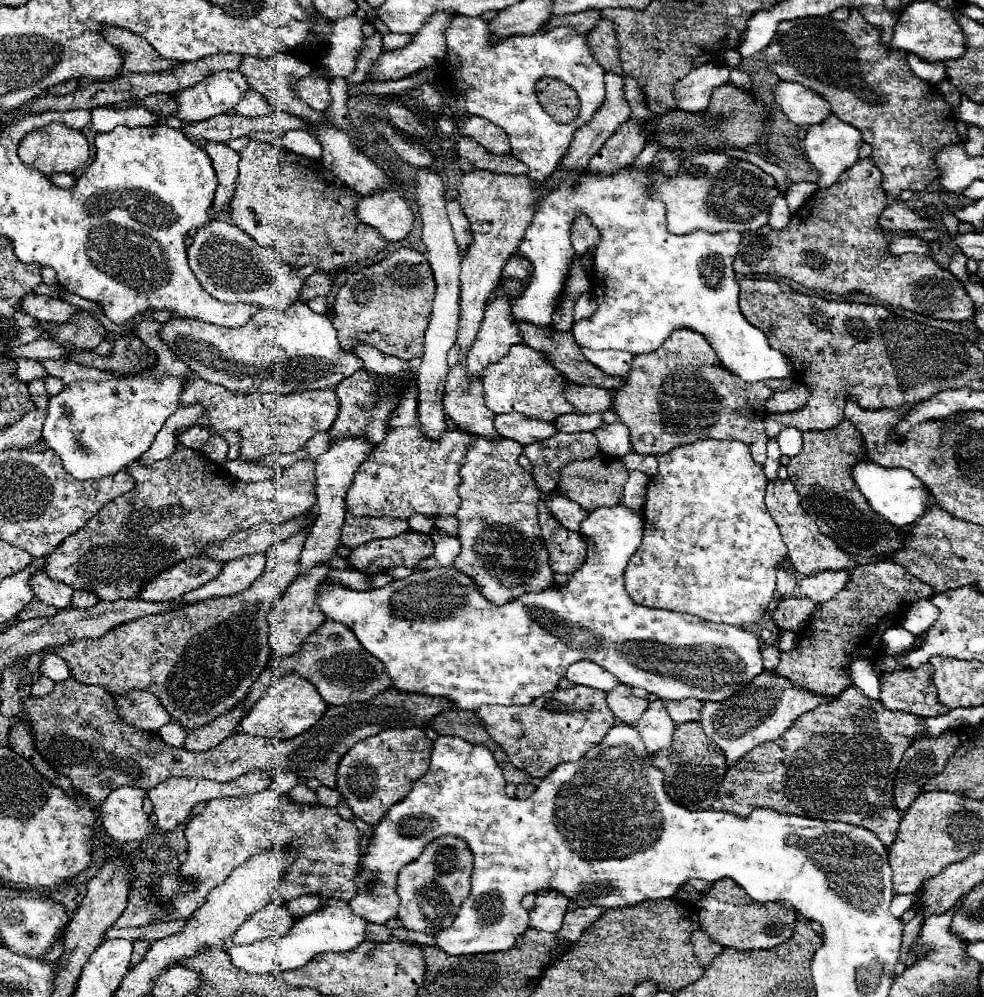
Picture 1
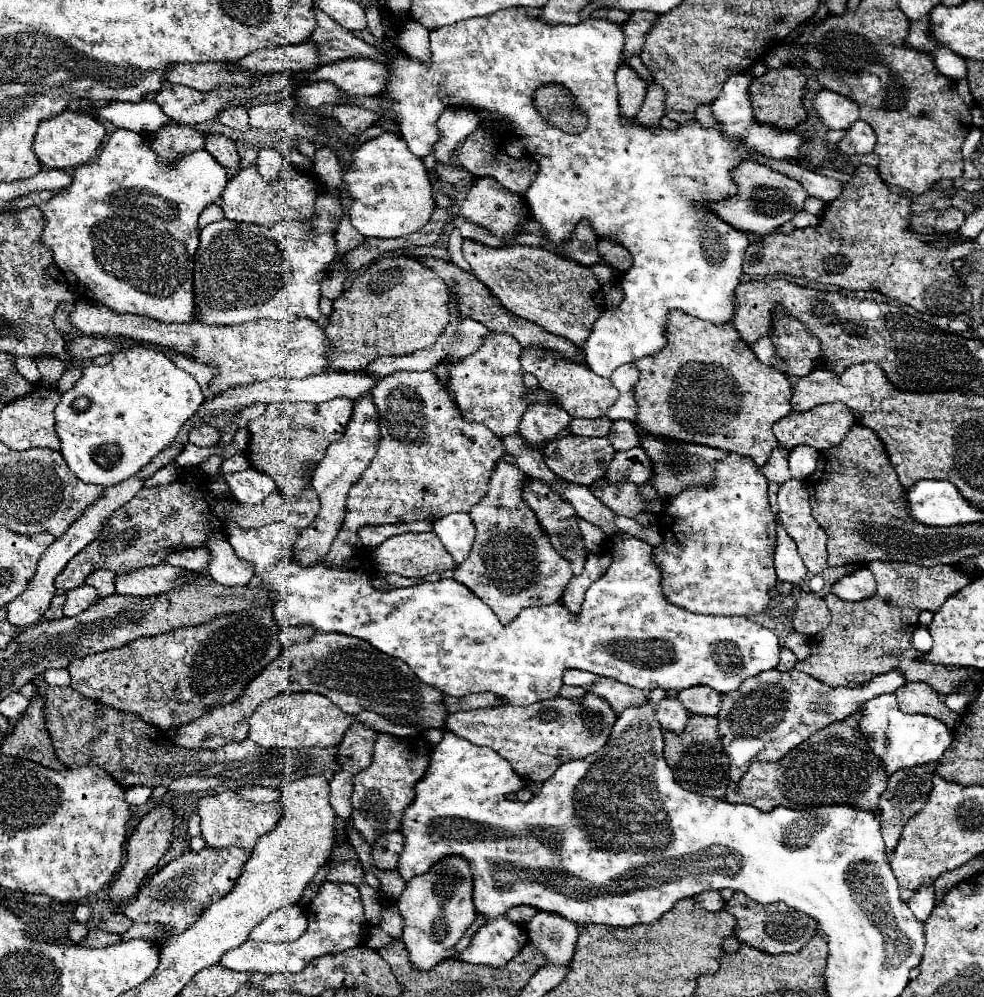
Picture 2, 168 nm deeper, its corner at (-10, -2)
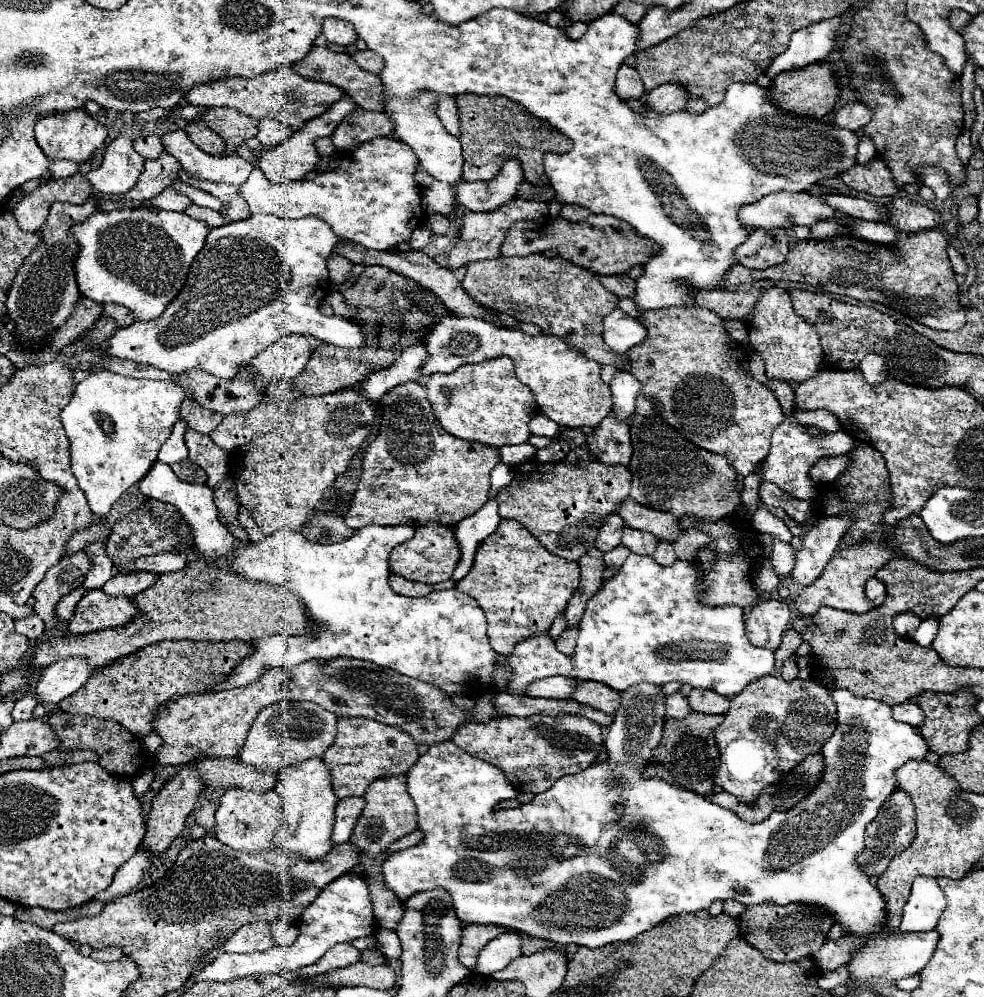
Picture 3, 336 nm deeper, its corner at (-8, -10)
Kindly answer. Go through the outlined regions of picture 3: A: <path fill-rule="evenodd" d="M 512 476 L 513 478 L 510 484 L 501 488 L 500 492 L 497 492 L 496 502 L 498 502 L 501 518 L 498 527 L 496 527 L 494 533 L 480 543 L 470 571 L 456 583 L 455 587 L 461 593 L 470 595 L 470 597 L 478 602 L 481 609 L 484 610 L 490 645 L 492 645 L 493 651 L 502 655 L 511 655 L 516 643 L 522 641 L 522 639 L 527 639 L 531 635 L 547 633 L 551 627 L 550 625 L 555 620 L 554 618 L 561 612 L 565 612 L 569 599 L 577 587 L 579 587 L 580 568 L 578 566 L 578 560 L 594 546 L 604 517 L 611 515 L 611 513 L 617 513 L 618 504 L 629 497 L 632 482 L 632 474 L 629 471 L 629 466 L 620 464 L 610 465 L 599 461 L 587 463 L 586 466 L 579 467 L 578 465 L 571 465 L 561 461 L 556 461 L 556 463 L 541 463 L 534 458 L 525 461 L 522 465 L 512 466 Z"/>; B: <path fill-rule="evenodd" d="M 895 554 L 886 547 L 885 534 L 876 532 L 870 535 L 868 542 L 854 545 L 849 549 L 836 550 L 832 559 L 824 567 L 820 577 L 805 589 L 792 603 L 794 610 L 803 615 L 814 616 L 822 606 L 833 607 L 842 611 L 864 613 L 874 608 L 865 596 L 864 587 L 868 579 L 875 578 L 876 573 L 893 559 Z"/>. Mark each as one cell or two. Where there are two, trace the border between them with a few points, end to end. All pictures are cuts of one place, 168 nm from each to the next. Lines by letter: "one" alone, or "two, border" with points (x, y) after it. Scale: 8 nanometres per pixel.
A: two, border (501, 518), (512, 518), (521, 522), (551, 552), (567, 560), (575, 560), (577, 562)
B: one

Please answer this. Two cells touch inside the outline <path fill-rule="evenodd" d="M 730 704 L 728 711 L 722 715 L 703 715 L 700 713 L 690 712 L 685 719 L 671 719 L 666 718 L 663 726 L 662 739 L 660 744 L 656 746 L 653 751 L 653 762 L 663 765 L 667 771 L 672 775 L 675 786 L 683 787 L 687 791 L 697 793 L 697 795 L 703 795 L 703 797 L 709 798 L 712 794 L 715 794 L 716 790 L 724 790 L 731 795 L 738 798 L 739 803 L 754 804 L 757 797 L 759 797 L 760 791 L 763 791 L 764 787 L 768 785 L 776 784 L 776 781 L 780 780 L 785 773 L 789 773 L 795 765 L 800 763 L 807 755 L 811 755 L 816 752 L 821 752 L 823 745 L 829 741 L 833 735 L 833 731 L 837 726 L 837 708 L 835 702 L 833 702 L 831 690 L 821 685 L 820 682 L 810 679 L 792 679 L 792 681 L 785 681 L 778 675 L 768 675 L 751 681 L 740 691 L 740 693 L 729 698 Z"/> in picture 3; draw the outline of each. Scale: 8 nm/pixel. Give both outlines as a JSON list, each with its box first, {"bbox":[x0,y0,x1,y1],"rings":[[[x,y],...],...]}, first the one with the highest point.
[{"bbox":[715,675,837,804],"rings":[[[768,675],[751,681],[740,693],[729,698],[728,711],[715,729],[715,740],[719,749],[720,767],[716,773],[715,786],[738,798],[739,803],[754,804],[760,791],[776,784],[785,773],[807,755],[821,752],[837,726],[837,708],[831,690],[820,682],[810,679],[785,681],[778,675]]]},{"bbox":[653,712,722,798],"rings":[[[690,712],[685,719],[666,718],[660,744],[653,751],[653,762],[663,765],[672,775],[675,786],[709,798],[716,792],[715,777],[720,767],[715,729],[722,723],[722,715],[703,715]]]}]

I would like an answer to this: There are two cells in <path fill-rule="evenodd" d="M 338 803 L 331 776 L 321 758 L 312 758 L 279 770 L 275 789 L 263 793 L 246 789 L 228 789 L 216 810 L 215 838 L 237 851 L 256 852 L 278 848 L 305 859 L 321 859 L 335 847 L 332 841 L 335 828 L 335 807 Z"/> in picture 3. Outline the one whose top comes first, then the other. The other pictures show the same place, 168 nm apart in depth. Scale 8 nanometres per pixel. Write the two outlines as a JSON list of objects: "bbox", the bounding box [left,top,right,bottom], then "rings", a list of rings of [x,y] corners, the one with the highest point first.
[{"bbox":[272,759,338,860],"rings":[[[307,759],[303,763],[296,763],[286,769],[279,770],[275,791],[281,795],[283,800],[284,817],[282,828],[276,831],[275,838],[272,839],[275,848],[288,851],[291,854],[298,854],[310,860],[321,859],[328,855],[329,851],[335,847],[332,836],[334,835],[335,807],[338,799],[334,793],[334,788],[332,788],[330,773],[324,766],[322,759]]]},{"bbox":[215,789,283,852],"rings":[[[228,789],[216,810],[215,838],[237,851],[256,852],[274,849],[272,839],[283,826],[283,800],[275,789],[263,793],[246,789]]]}]

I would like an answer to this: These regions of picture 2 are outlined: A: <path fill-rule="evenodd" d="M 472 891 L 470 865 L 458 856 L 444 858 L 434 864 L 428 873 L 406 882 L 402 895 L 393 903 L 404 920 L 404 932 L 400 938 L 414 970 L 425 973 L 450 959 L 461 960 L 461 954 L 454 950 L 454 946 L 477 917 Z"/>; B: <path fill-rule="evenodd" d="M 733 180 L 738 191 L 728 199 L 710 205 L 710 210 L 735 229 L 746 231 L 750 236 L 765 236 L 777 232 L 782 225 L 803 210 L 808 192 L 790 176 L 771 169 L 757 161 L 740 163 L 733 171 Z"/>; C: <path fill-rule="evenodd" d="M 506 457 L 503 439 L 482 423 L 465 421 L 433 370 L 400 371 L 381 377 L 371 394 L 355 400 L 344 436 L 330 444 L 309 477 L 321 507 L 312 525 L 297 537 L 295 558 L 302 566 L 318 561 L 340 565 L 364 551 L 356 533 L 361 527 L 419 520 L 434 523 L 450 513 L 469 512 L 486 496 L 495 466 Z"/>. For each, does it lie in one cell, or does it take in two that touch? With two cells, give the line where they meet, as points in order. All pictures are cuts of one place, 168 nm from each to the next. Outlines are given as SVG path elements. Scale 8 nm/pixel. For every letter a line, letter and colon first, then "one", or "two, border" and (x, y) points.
A: one
B: one
C: two, border (371, 394), (378, 418), (377, 448), (367, 466), (349, 488), (343, 521), (323, 560)

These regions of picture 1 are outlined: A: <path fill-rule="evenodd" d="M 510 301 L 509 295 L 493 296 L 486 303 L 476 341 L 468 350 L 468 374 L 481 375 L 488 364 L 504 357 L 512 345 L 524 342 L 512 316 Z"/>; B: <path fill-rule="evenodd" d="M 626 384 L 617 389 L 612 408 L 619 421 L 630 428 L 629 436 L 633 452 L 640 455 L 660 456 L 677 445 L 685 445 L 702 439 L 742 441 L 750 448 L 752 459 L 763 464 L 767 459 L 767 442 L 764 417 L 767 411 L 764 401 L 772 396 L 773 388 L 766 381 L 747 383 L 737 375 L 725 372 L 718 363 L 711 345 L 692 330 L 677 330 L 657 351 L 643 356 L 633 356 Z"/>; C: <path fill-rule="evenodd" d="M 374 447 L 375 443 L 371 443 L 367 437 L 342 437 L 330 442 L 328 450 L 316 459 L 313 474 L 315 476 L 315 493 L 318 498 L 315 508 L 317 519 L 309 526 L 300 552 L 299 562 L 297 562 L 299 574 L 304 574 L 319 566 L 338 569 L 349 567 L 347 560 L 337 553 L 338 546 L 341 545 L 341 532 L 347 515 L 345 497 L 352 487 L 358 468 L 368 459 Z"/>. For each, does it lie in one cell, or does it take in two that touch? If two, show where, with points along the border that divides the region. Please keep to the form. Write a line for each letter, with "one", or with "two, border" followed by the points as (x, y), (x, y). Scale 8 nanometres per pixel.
A: one
B: one
C: one

